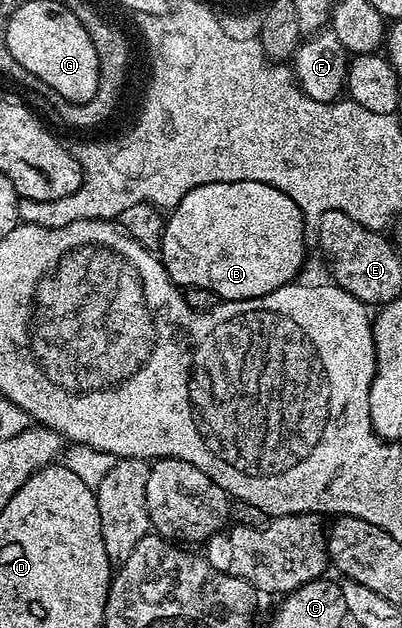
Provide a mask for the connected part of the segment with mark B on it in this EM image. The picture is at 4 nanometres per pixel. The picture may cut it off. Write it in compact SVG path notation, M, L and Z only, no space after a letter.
M237 181L236 183L210 183L201 185L189 193L185 193L182 201L166 216L163 225L163 242L161 244L161 258L163 268L169 273L169 277L175 282L175 286L184 289L186 287L200 287L219 295L220 300L228 299L256 299L265 293L273 293L279 287L292 282L295 275L303 267L303 243L305 244L305 224L299 207L281 189L273 185L265 185L257 181Z

